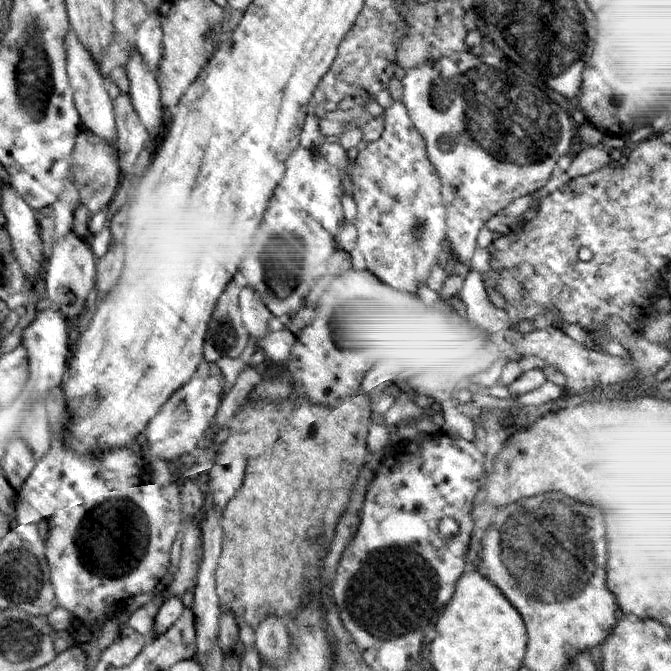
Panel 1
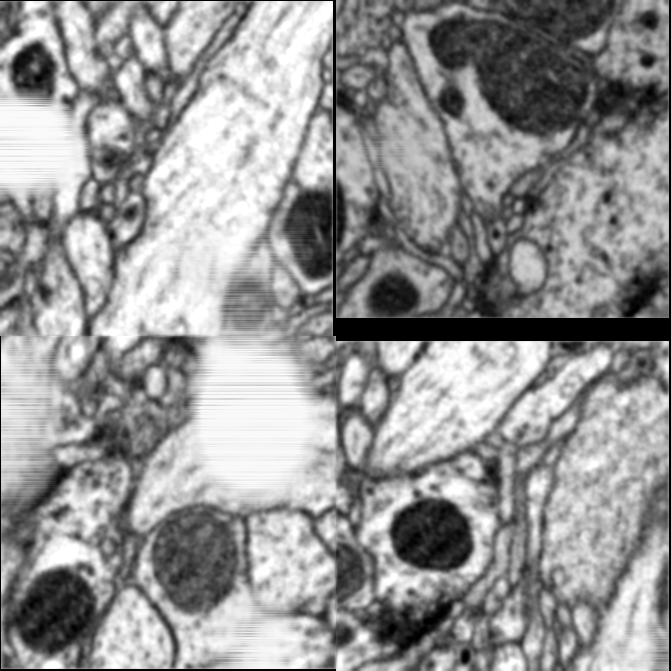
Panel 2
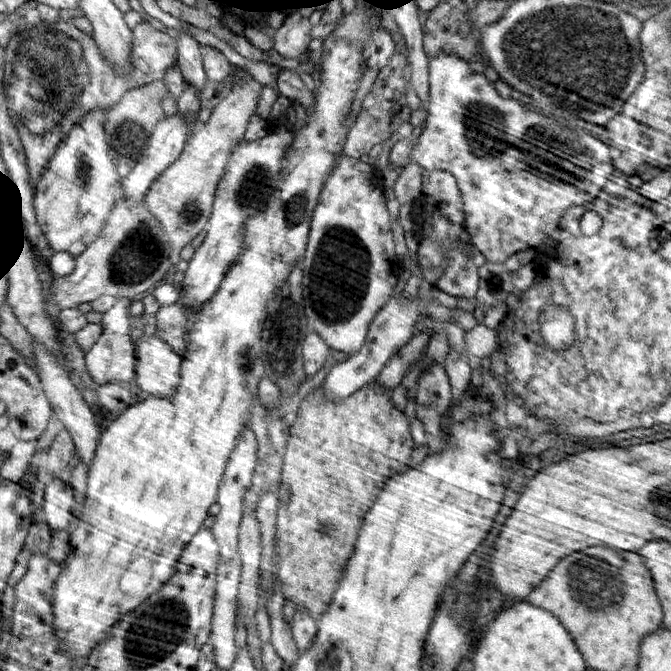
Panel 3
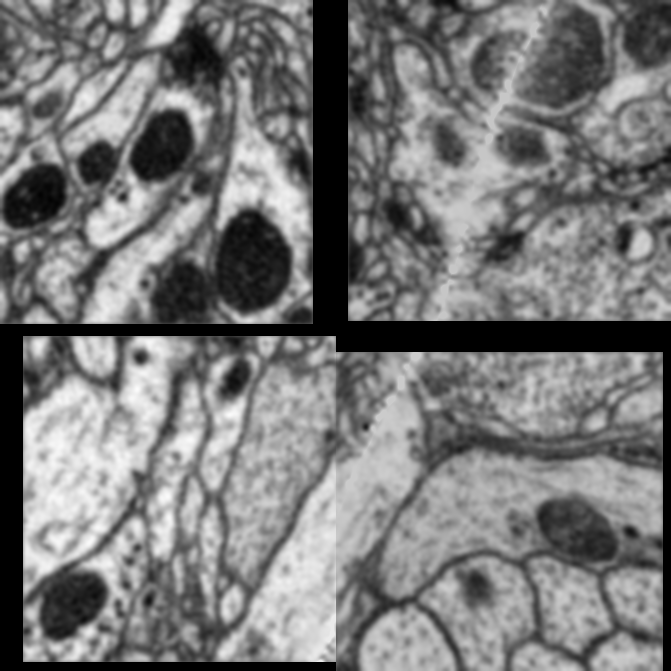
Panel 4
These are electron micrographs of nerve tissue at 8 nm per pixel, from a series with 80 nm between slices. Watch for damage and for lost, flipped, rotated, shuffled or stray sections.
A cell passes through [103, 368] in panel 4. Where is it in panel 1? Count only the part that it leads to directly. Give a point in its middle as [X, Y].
[71, 273]

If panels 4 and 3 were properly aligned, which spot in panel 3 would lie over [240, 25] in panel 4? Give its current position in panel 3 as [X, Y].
[311, 76]

